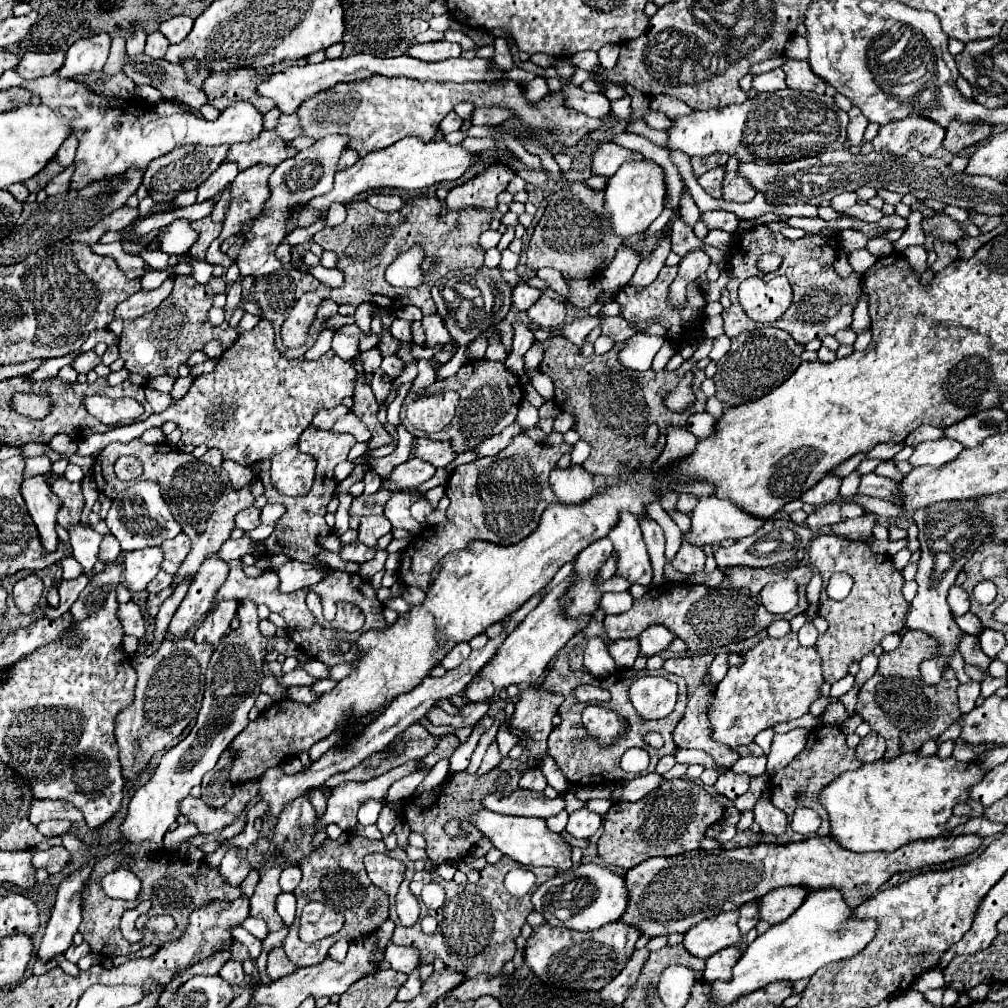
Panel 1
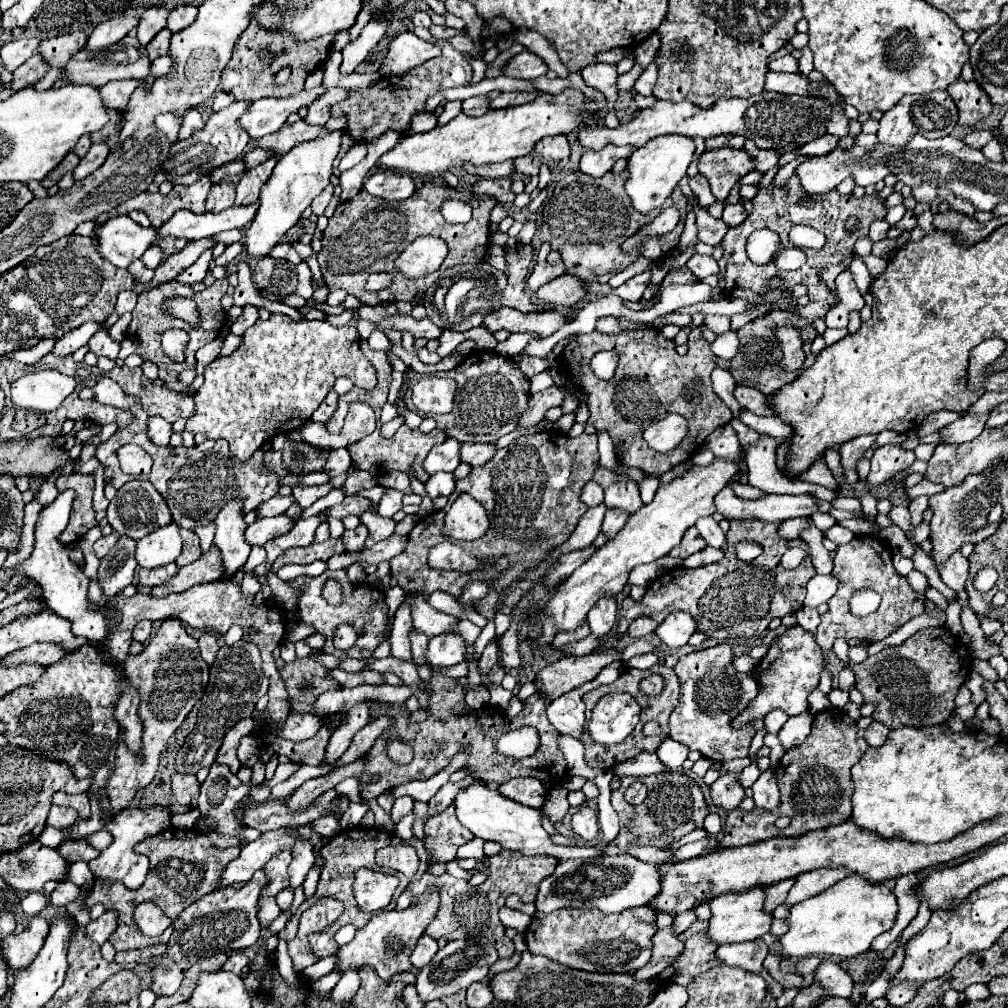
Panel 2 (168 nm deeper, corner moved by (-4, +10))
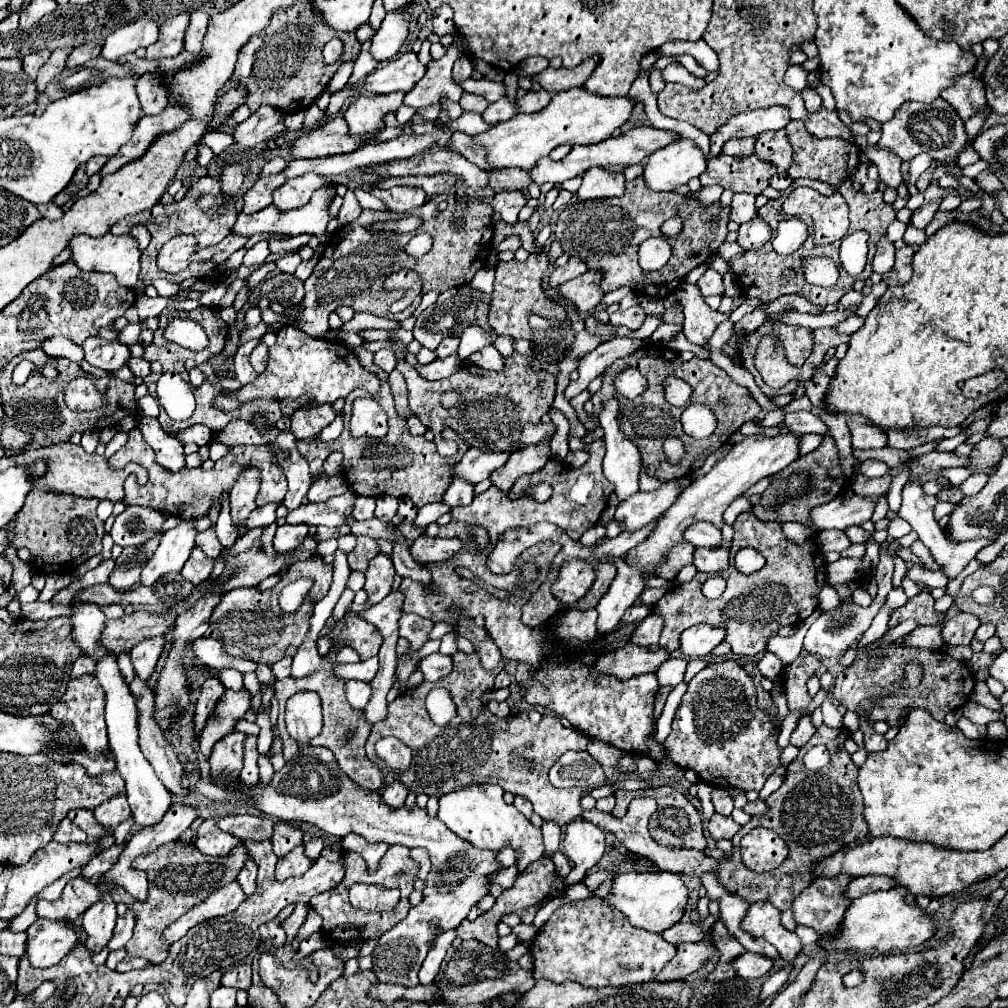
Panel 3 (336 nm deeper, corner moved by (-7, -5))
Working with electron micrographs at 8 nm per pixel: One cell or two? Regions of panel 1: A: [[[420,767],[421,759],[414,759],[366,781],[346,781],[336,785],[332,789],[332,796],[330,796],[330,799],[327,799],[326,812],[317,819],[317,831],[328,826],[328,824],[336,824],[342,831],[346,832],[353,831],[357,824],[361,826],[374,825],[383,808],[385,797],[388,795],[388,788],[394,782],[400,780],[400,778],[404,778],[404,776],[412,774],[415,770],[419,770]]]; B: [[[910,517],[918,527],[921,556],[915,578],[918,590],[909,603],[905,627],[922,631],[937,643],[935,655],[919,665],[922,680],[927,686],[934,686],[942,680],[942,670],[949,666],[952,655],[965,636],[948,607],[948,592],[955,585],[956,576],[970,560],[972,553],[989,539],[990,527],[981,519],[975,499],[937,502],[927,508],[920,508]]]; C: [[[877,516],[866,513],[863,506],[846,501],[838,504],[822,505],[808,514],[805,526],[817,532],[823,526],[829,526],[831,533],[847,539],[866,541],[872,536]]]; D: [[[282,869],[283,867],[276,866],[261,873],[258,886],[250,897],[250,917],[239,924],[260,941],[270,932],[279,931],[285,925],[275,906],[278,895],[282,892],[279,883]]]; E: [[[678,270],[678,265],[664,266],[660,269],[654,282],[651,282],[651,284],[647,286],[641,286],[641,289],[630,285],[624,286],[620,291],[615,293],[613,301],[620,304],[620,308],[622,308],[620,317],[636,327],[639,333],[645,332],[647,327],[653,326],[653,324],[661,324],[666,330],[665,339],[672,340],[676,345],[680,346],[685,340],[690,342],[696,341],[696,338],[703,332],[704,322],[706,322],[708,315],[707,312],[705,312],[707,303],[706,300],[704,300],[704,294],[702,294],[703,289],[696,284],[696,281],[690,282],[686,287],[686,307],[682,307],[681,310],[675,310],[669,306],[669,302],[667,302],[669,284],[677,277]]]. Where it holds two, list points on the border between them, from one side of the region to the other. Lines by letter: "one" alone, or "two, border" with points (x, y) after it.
A: two, border (384, 799), (367, 799), (357, 809), (357, 823)
B: one
C: two, border (865, 514), (847, 520), (829, 526)
D: two, border (250, 916), (258, 917), (266, 925), (269, 932)
E: one

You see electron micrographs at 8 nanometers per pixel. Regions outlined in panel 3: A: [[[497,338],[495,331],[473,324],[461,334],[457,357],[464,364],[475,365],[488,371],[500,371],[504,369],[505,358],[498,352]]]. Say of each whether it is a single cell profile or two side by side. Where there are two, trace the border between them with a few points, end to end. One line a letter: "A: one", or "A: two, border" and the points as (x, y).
A: two, border (496, 345), (491, 344), (476, 350), (466, 359), (466, 362)

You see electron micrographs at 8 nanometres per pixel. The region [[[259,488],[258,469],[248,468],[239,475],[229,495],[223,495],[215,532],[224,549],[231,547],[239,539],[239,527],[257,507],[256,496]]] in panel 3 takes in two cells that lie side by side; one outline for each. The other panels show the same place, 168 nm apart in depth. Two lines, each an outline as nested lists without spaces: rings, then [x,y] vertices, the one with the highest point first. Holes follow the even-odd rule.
[[[248,468],[239,477],[229,493],[231,520],[235,531],[249,519],[257,507],[256,496],[260,488],[258,469]]]
[[[223,495],[223,499],[221,499],[221,504],[219,505],[219,516],[215,524],[217,539],[219,539],[224,549],[231,547],[239,539],[239,533],[235,531],[232,523],[233,520],[231,520],[230,502],[229,495]]]

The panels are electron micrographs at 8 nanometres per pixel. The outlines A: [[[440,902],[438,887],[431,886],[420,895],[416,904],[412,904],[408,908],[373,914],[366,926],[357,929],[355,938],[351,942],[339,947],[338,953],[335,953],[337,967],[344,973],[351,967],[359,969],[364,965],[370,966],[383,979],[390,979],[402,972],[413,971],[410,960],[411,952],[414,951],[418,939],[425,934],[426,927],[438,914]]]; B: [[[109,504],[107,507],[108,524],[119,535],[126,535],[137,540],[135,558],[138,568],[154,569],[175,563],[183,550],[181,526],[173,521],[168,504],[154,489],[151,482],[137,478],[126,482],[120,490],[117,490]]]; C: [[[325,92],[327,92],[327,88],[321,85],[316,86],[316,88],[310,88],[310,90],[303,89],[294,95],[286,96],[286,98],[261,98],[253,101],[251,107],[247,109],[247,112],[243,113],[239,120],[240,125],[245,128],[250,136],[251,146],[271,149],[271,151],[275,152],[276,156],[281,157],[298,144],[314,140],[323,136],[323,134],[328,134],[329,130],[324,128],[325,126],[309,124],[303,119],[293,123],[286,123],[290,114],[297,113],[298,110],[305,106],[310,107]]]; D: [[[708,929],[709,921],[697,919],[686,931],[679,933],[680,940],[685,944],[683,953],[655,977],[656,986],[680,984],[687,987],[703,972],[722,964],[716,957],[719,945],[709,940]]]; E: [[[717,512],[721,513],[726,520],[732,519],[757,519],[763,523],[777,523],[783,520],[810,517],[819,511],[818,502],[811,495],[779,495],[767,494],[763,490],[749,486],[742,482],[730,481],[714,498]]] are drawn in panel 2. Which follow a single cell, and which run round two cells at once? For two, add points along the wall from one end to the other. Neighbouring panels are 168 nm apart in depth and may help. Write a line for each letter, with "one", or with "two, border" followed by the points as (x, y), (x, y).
A: one
B: two, border (173, 521), (150, 531), (137, 541)
C: two, border (285, 123), (276, 131), (256, 138), (251, 142)
D: one
E: two, border (729, 484), (738, 496), (745, 499), (754, 499), (767, 494)

